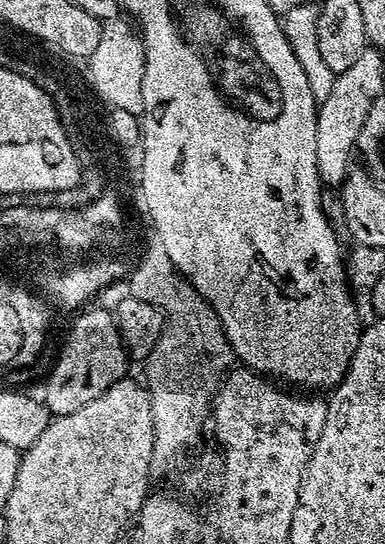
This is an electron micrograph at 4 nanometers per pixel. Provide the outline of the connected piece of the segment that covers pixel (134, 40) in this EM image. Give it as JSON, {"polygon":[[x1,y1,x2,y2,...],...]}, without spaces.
{"polygon":[[124,17,107,19,101,24,98,46,88,58,90,65,91,88,103,101,113,101,115,108,134,113,137,117,144,114,142,101,142,81,145,79,145,51,143,38,135,26]]}

